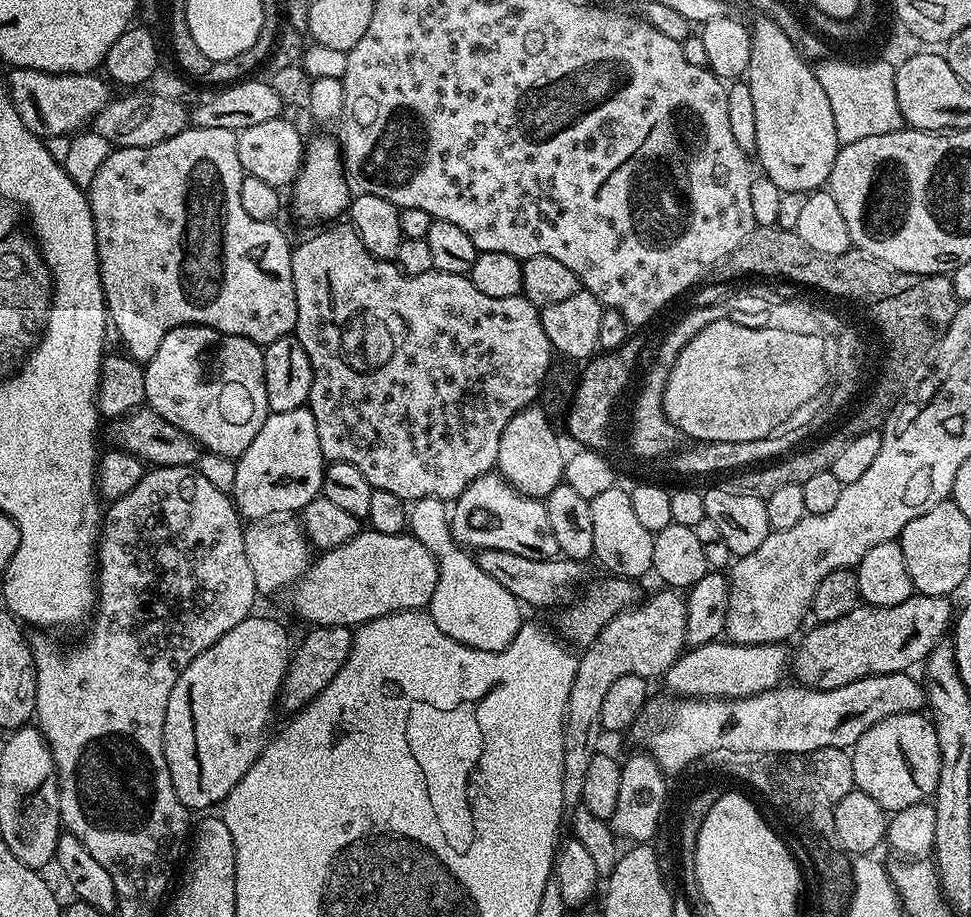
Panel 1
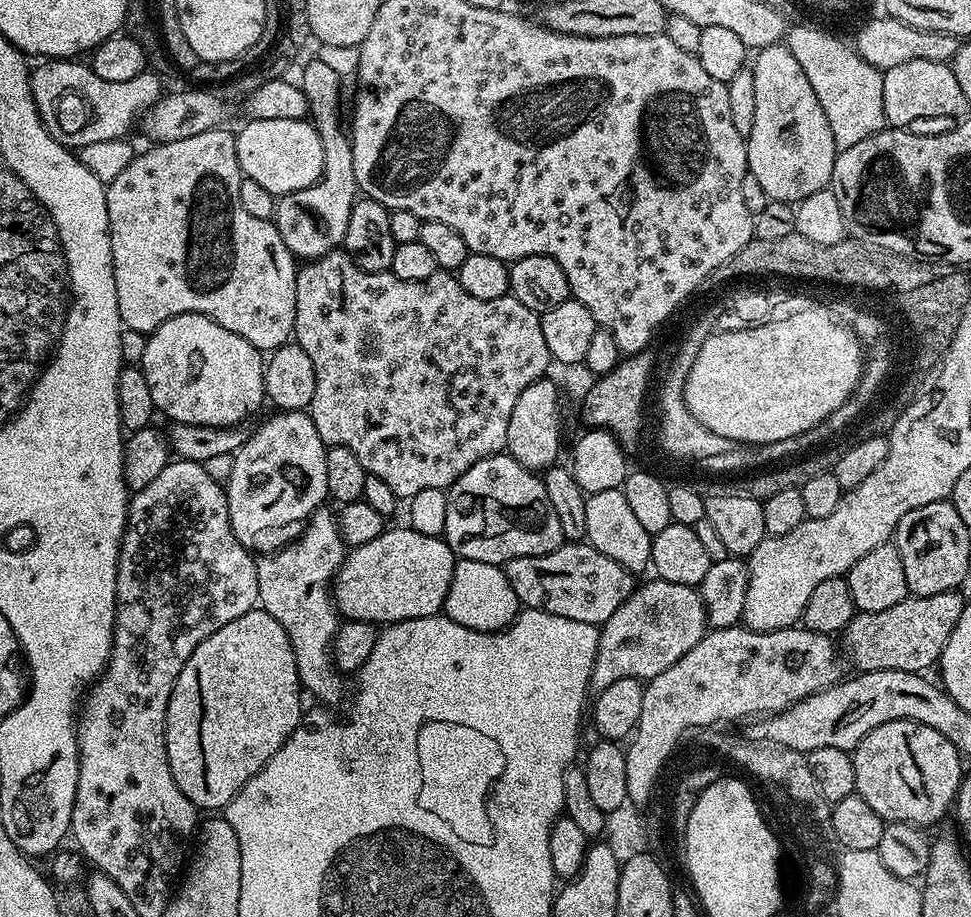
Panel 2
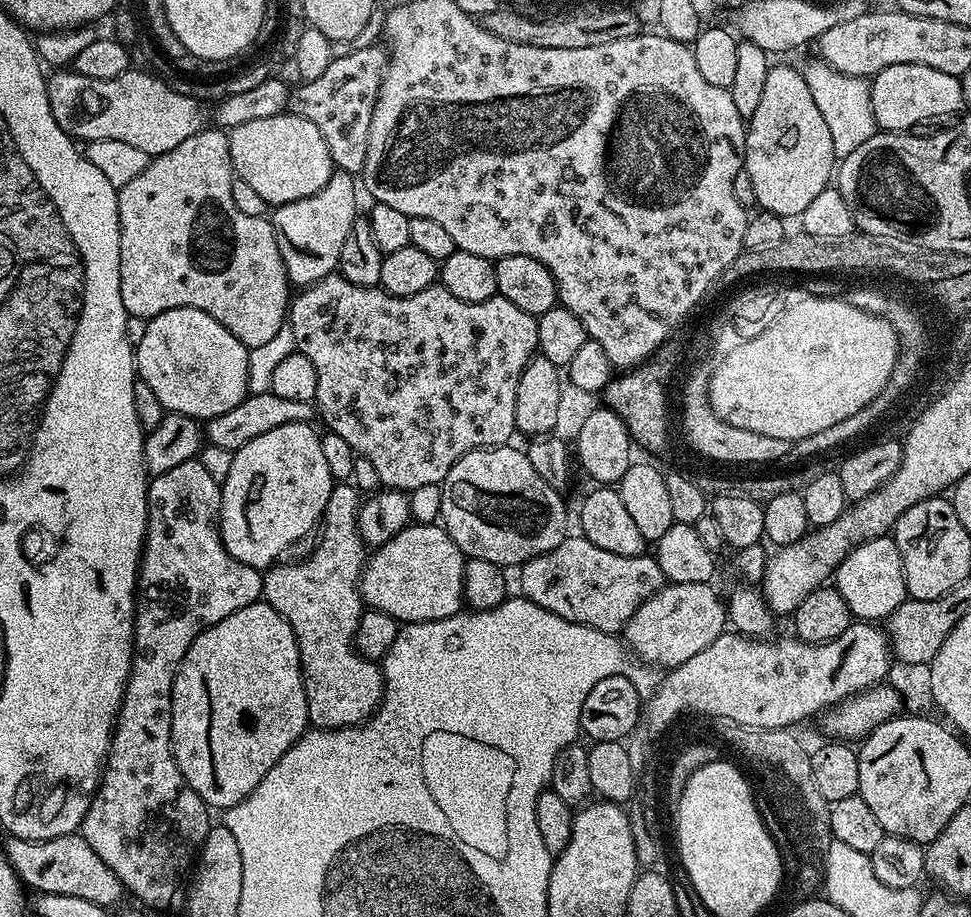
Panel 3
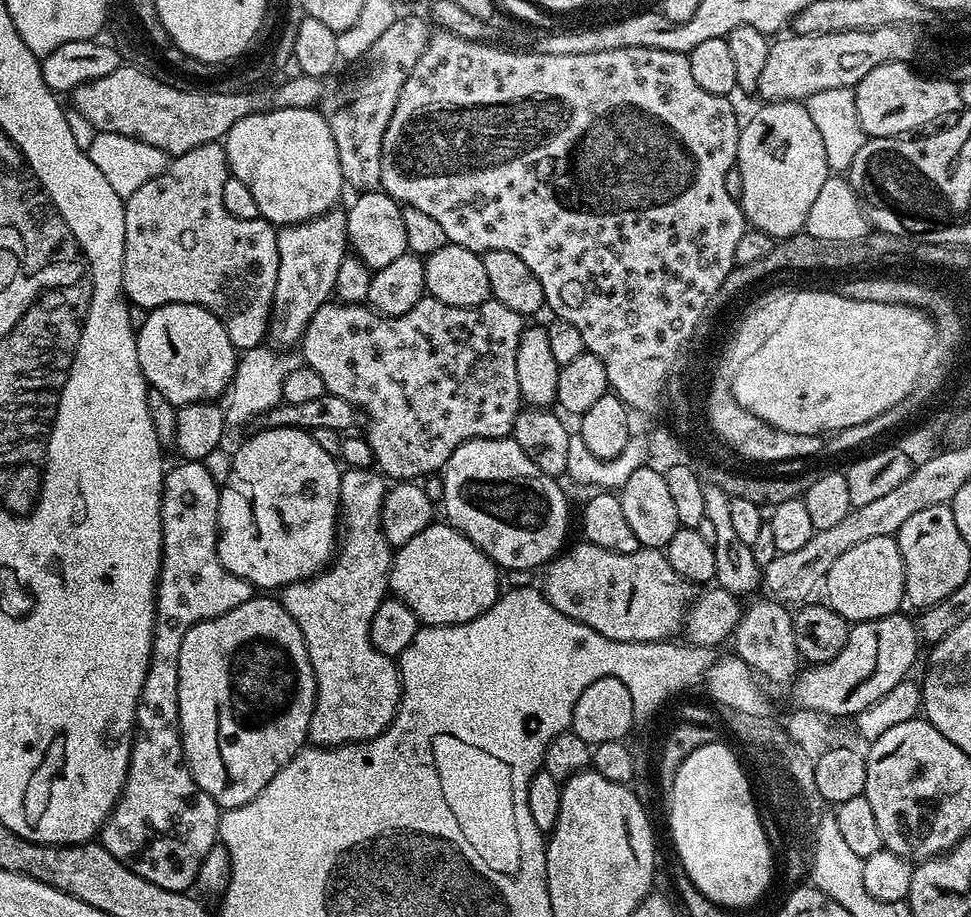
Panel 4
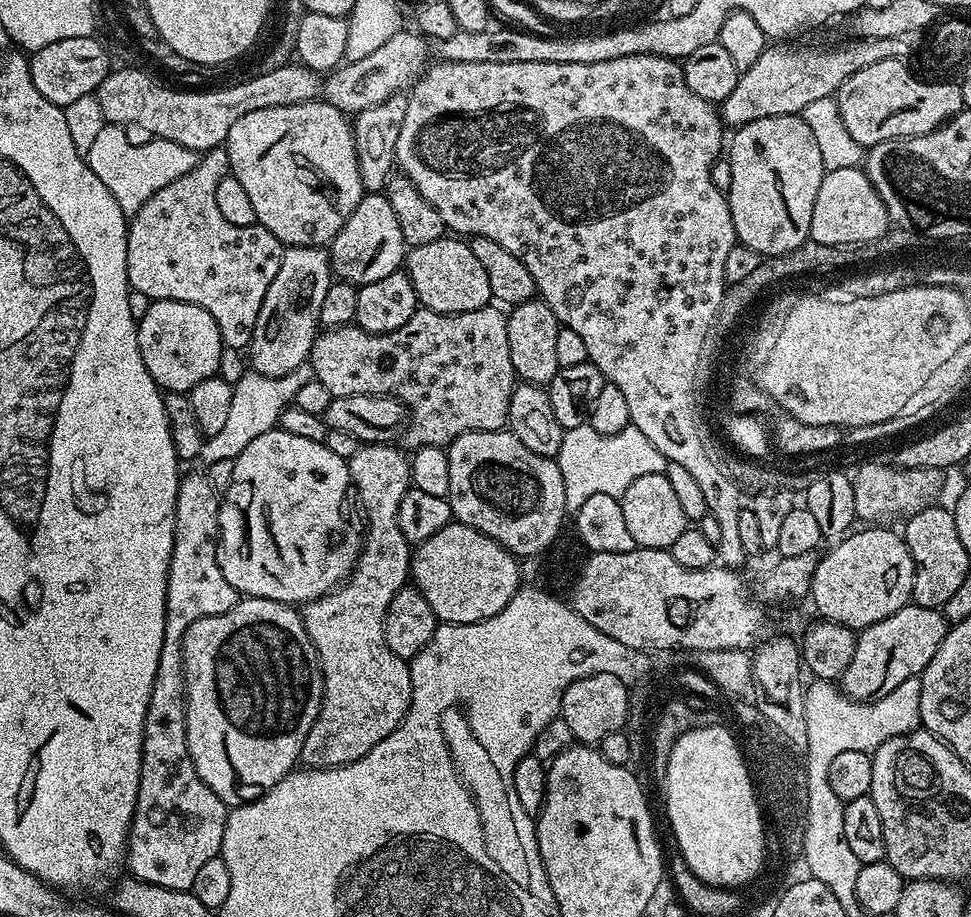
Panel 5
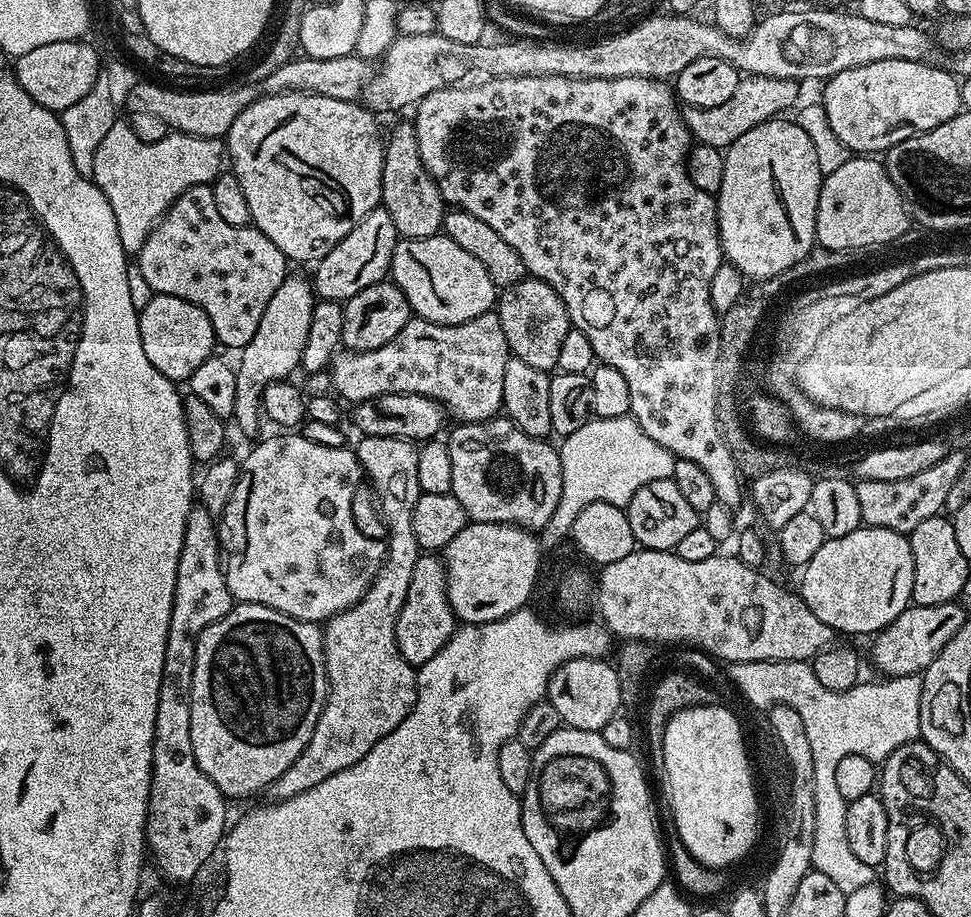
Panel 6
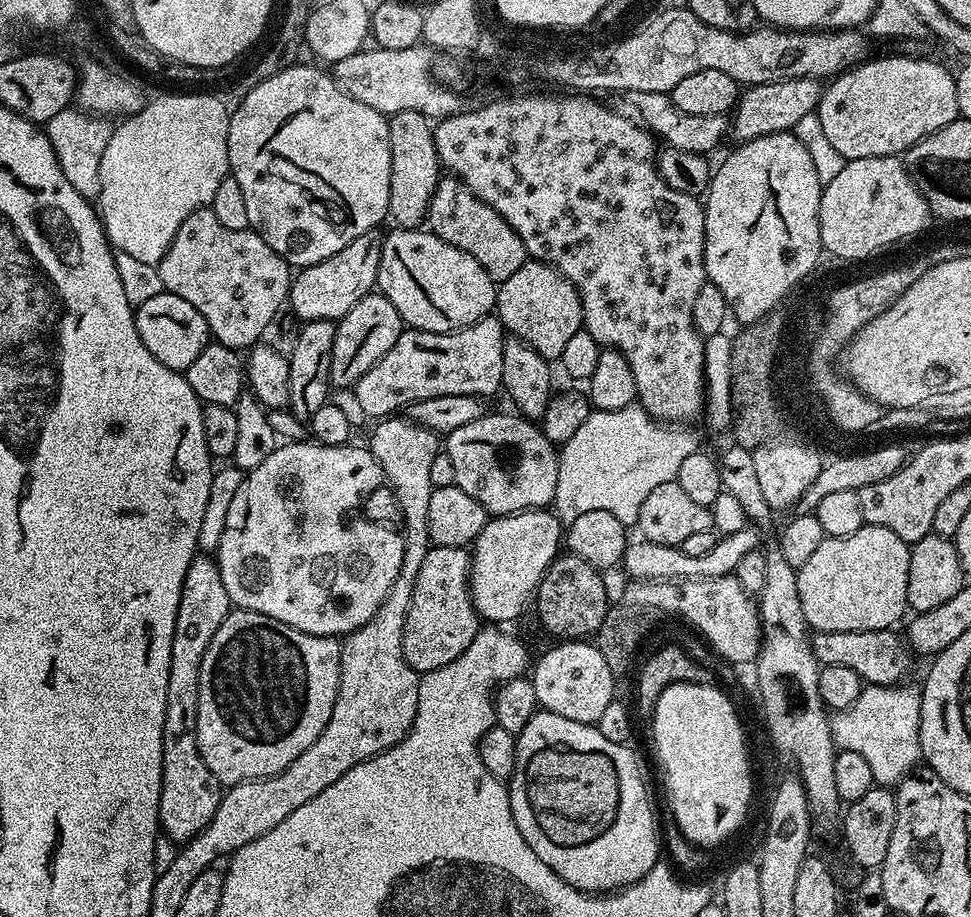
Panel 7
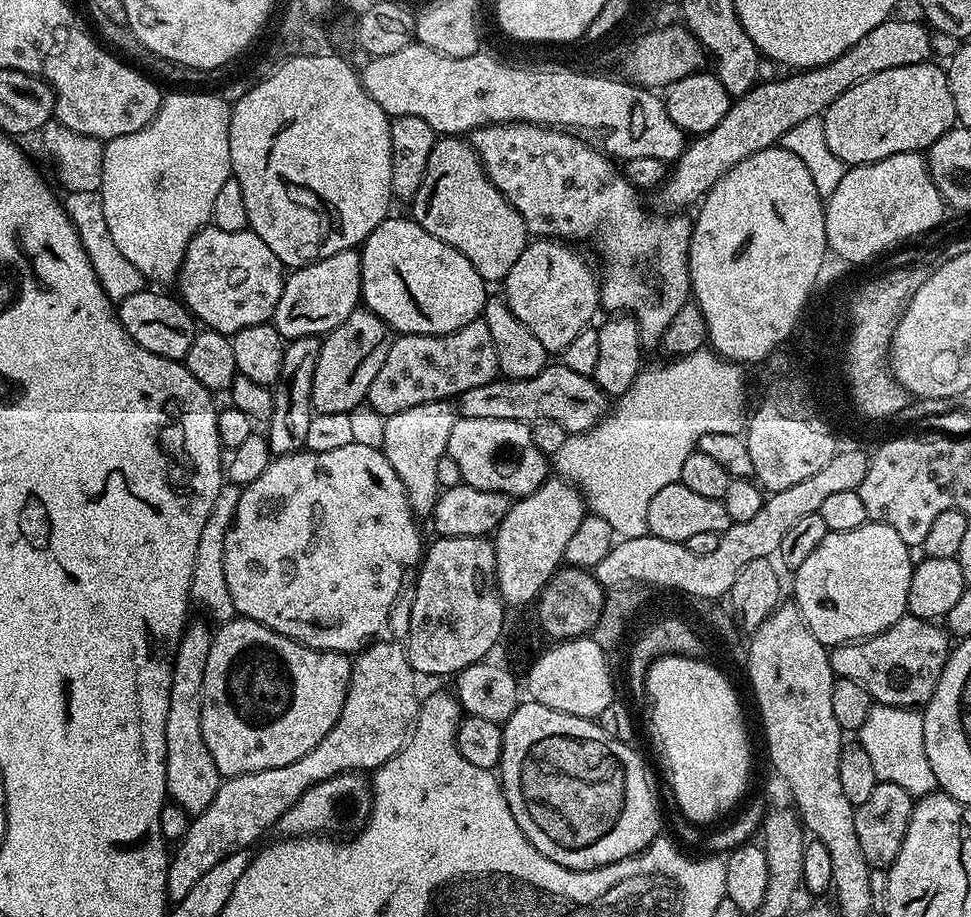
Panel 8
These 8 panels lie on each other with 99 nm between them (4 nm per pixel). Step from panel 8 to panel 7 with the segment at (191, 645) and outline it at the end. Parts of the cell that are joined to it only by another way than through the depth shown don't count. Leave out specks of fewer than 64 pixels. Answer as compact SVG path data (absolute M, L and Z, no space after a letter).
M196 554L182 582L182 598L178 602L178 618L174 622L174 642L170 646L170 682L166 682L166 718L162 726L162 790L160 791L160 826L163 835L177 840L180 846L202 831L214 818L222 786L210 774L210 766L202 762L198 750L198 678L202 658L214 630L228 617L230 601L222 586L220 566L208 554Z

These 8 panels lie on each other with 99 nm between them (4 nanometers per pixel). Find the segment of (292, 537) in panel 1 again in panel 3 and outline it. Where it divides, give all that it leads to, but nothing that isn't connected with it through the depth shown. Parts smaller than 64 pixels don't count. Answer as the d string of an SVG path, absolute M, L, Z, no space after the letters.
M336 482L332 485L332 493L328 499L328 505L322 517L322 527L319 529L320 541L316 544L316 549L305 558L301 564L284 564L277 563L275 566L267 569L263 573L264 577L264 594L263 599L273 608L278 610L278 614L282 614L282 618L286 618L286 622L290 626L290 630L294 630L296 641L298 642L298 650L300 651L300 665L304 671L304 689L308 695L308 722L312 728L354 728L364 723L379 708L381 700L384 699L384 674L379 663L366 660L356 650L355 639L358 630L358 622L362 613L365 611L366 605L360 598L360 575L364 572L366 563L366 545L360 531L358 530L358 514L362 496L357 491L355 485L351 482Z

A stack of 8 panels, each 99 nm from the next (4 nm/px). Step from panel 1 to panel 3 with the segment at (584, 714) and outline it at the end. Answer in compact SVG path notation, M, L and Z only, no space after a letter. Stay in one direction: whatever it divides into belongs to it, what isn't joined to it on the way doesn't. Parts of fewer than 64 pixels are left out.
M665 583L638 608L622 629L623 643L632 644L631 655L657 669L671 670L686 662L686 658L694 658L698 650L706 650L706 646L726 630L726 604L712 587L711 583Z

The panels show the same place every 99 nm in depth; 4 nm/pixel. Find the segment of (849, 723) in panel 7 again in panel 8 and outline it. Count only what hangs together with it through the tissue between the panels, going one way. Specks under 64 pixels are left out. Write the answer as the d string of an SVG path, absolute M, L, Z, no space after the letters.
M873 703L858 733L858 742L866 754L870 754L870 762L874 762L877 781L902 786L914 798L928 796L938 788L934 770L930 770L930 762L926 758L923 725L923 711Z

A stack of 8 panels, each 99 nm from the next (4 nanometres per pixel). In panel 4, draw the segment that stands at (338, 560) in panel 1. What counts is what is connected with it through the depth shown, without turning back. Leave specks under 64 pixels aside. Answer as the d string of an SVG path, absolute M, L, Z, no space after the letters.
M433 522L395 549L388 587L395 599L414 610L421 625L446 626L470 622L490 610L502 595L500 576L501 569L470 538L447 522Z

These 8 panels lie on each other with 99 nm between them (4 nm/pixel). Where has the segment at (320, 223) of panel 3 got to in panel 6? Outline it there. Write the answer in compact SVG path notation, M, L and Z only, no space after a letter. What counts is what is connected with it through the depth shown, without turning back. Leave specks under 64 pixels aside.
M290 274L274 290L274 298L266 306L266 314L262 314L262 322L258 322L258 331L254 338L239 353L240 364L235 365L236 389L234 390L234 410L231 419L245 432L252 436L262 424L264 410L264 388L279 380L288 380L292 371L300 368L302 350L306 350L306 334L310 334L310 314L314 314L317 302L314 284L304 276Z

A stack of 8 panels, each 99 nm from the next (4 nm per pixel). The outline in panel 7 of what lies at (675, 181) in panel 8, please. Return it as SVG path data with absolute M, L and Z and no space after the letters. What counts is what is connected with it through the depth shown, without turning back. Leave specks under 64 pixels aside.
M811 76L794 77L792 80L770 81L769 84L751 85L739 97L734 109L734 121L730 126L731 135L733 137L736 135L735 139L743 142L766 134L795 129L798 118L806 118L806 114L815 112L820 107L821 95L821 81L813 79Z

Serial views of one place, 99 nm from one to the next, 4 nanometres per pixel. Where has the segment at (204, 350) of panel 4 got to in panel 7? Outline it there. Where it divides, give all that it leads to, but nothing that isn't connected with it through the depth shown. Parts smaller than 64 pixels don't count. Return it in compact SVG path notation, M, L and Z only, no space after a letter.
M165 291L155 294L154 298L142 302L135 313L138 338L142 338L146 350L150 350L150 354L154 354L154 358L158 358L158 362L162 362L162 366L170 370L183 373L210 343L206 318L202 318L202 314L198 314L198 310L190 306L190 302L177 295Z

